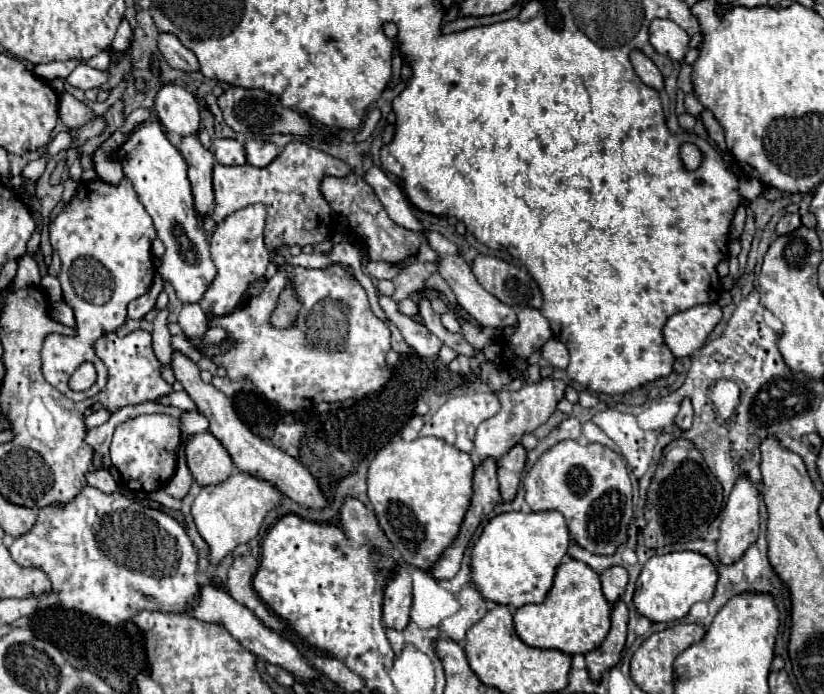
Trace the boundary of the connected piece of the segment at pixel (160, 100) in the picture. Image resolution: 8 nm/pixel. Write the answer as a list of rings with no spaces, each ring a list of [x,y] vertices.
[[[165,85],[155,99],[155,111],[159,115],[161,125],[179,137],[197,135],[201,129],[199,105],[195,97],[179,87],[179,85]]]

